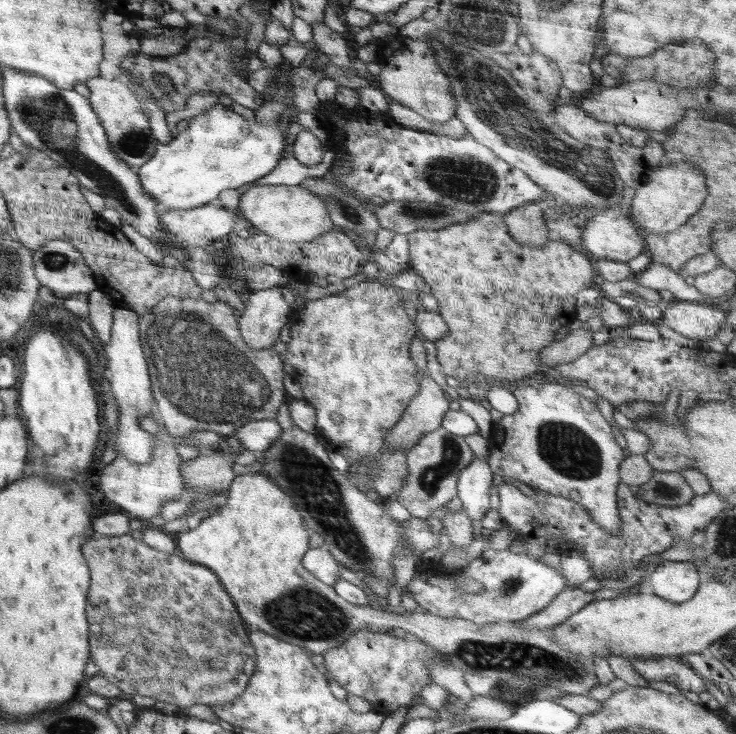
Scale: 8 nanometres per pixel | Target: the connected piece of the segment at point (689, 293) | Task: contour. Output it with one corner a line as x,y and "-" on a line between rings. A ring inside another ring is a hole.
650,263
644,272
638,273
636,276
636,283
639,286
643,286
645,288
654,289
656,291
668,290
673,295
674,298
678,301
698,301
703,302
702,300
709,300
704,296
704,294
700,293
694,286
689,286
686,284
685,280
678,276
677,272
674,270
670,270
668,266
664,266
664,264
656,264

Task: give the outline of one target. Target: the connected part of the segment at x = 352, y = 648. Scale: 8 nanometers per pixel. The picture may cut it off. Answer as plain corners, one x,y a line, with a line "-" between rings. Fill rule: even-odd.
372,631
354,632
339,647
326,651
323,657
323,666
329,669
329,674
331,674
333,680
338,682
346,692
368,700
371,708
385,717
394,714
405,704
419,701
415,696
419,694
424,686
432,682
431,674
429,673
431,660
448,661
445,660
441,652
434,652
425,642
419,641
414,636
407,635
403,638
398,638
390,632
377,633

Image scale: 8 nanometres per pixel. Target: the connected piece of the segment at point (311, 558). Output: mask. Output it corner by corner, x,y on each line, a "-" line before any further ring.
324,547
308,549
302,557
301,563
318,580
330,586
339,581
341,565

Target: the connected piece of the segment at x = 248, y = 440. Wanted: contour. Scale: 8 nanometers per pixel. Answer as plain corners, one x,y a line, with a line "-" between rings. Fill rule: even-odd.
276,419
259,420
238,427
231,438
242,450
261,453
275,442
281,432
282,427

